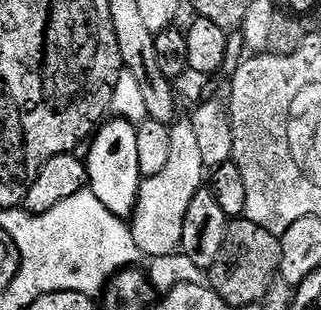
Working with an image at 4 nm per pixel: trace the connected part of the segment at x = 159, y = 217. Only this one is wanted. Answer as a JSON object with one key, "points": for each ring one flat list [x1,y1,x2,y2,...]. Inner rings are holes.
{"points":[[178,119,171,126,171,156,167,167,159,175,144,178,137,196,137,205,133,209,131,228,139,251,146,258,169,257,178,252,183,239,183,219,187,219,187,207,191,199,203,187,207,177,207,167,203,155,199,152,199,138,195,135,192,120]]}

